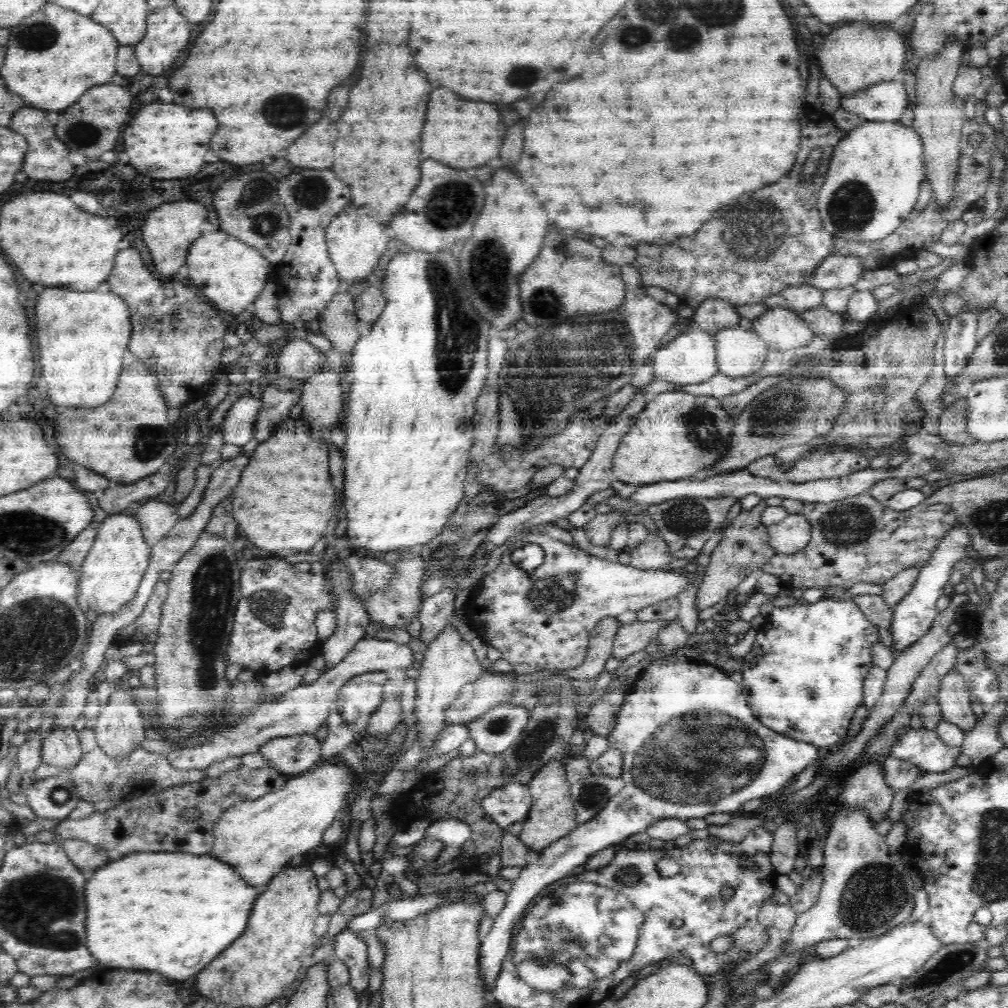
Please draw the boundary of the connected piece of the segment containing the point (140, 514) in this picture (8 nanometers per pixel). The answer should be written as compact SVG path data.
M156 498L149 499L147 503L141 505L135 516L140 521L144 538L150 548L157 545L178 520L176 507L171 503L157 501Z

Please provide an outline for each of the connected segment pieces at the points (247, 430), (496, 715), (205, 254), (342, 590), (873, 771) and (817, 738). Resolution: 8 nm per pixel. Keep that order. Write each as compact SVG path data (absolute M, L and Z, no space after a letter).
M252 393L242 395L232 404L220 426L226 444L242 447L252 440L260 407L260 397Z
M502 702L468 721L467 729L478 751L497 754L515 744L529 718L530 711L522 704Z
M224 230L204 232L188 250L186 266L192 268L190 278L202 286L204 296L221 314L238 314L262 292L267 280L273 278L273 267L253 246Z
M335 559L327 568L326 573L329 573L329 581L332 583L333 590L337 594L337 604L335 614L338 619L338 628L334 630L334 634L322 643L319 652L324 655L324 659L320 664L326 664L326 669L334 668L342 659L355 648L355 645L365 639L366 628L369 625L369 615L366 608L363 606L354 595L352 595L352 581L350 581L350 573L348 569L342 567L340 559Z
M870 760L845 780L845 788L842 793L838 793L837 800L841 806L852 809L862 807L875 825L886 818L895 793L895 790L885 783L882 762Z
M821 598L816 603L807 603L806 601L798 600L795 605L788 606L787 608L774 608L764 623L757 628L758 634L752 650L748 652L741 660L743 663L742 675L743 675L743 694L748 701L748 706L751 706L756 718L769 729L774 730L778 734L788 736L790 738L800 739L801 742L814 743L815 746L820 748L830 747L833 745L843 744L846 738L850 722L856 707L863 704L864 700L864 678L868 676L870 667L874 666L872 661L872 646L879 640L878 627L871 625L864 617L858 604L856 604L851 598L835 601L828 598Z

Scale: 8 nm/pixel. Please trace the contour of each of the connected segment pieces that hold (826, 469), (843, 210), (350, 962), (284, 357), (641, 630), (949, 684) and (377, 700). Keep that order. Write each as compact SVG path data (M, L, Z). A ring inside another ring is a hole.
M858 450L810 451L807 456L794 461L793 467L787 471L789 482L804 485L807 482L822 481L827 478L841 476L868 469L872 456Z
M900 120L866 121L846 132L828 161L829 168L819 193L818 207L824 229L834 239L851 239L854 242L874 242L892 234L916 206L920 184L926 176L922 156L921 137Z
M348 928L342 929L335 936L333 958L340 959L349 968L349 985L360 999L364 990L368 988L368 980L372 973L369 971L366 949L366 944L358 933Z
M292 339L275 352L276 374L286 378L307 379L321 366L327 355L314 348L306 339Z
M640 622L620 626L615 637L612 657L626 659L628 656L644 651L648 644L656 642L660 629L666 628L670 622Z
M950 670L944 678L942 678L942 684L940 684L940 690L938 690L937 699L938 704L940 705L941 710L941 718L952 722L952 724L958 725L958 727L964 730L964 734L966 734L969 730L974 728L976 722L976 715L974 711L972 711L971 707L971 695L967 692L968 686L964 676L961 676L955 670Z
M369 671L353 677L338 694L335 710L346 723L354 723L360 716L372 714L383 701L387 672Z

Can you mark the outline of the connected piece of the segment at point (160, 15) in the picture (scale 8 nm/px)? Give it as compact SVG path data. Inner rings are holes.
M174 3L149 11L145 19L145 35L133 47L142 72L158 76L164 70L174 66L174 62L178 61L180 54L186 50L186 46L190 42L188 23L189 21L182 16Z

